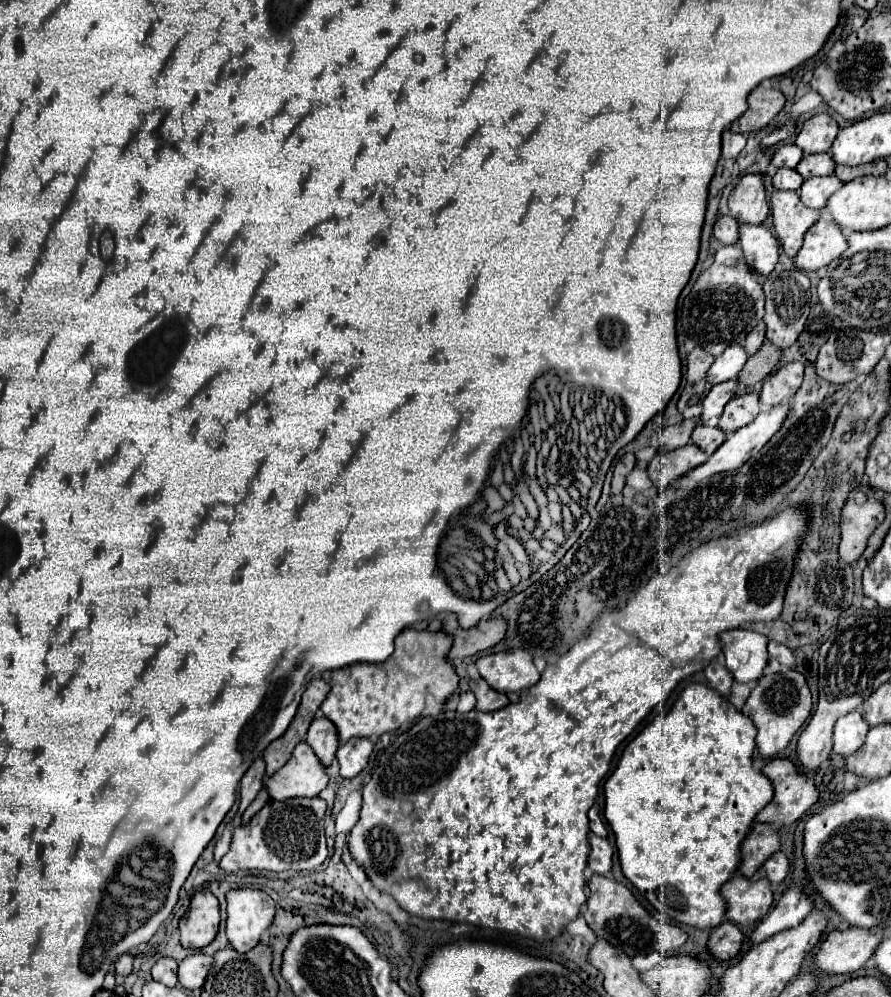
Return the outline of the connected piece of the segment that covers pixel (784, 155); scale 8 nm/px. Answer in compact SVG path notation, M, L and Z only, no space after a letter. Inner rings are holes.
M783 145L773 155L771 163L773 163L773 167L789 167L789 169L795 169L801 159L803 159L803 151L797 145Z

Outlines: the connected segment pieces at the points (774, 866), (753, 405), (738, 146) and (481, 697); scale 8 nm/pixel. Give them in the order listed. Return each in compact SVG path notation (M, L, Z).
M779 851L779 853L775 853L771 859L767 859L767 863L763 865L763 871L765 871L765 875L767 875L767 879L769 879L771 883L779 885L779 883L783 883L783 879L785 879L787 873L789 873L789 861L787 861L787 857Z
M745 393L741 397L731 399L731 403L727 403L717 427L729 435L729 433L749 425L757 415L759 415L759 395Z
M725 129L723 131L723 157L725 159L737 157L743 151L745 143L747 143L747 139L741 133L733 133L733 131Z
M471 679L469 687L477 697L477 705L475 705L477 711L497 711L497 709L501 709L501 707L505 707L509 703L507 695L491 689L485 683L485 679Z

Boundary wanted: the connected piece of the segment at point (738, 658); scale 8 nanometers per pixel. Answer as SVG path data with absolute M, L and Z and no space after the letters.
M731 629L721 635L725 665L737 683L751 683L763 675L767 667L769 639L751 629Z

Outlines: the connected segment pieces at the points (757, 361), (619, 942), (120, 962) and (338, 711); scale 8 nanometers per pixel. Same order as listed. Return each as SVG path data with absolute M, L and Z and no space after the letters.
M765 343L753 357L747 359L745 367L741 369L737 381L739 381L739 387L745 389L745 387L751 387L759 381L763 381L765 377L769 377L773 373L773 369L777 367L779 359L781 359L783 351L777 349L775 345L769 345Z
M593 875L589 879L589 899L587 899L587 911L583 913L583 917L599 939L605 939L609 945L621 949L629 957L647 955L653 951L667 953L667 951L679 949L679 945L685 943L683 929L671 923L659 925L659 921L641 907L641 903L635 899L635 895L625 885L609 877Z
M123 953L115 963L115 973L117 975L129 975L131 969L133 969L133 957L129 953Z
M405 629L395 639L395 651L383 663L355 663L343 669L325 671L321 677L331 685L331 691L321 705L321 713L333 721L339 743L351 737L371 737L393 733L401 723L417 719L425 709L427 695L443 703L457 691L459 677L447 661L451 637L431 631Z

